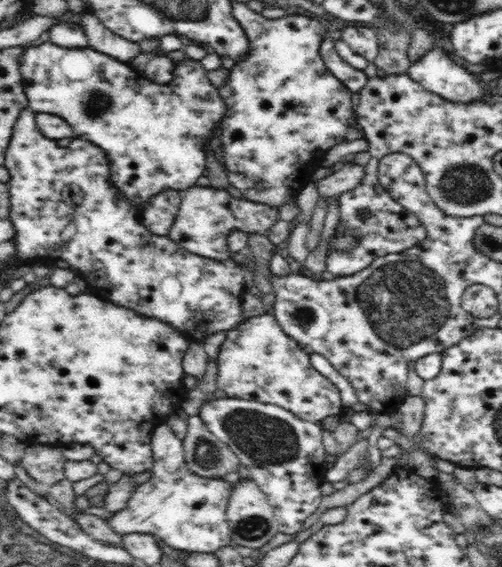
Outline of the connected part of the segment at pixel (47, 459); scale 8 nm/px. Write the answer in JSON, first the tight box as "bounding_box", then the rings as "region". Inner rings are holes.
{"bounding_box":[20,444,66,486],"region":[[[38,444],[26,446],[20,463],[33,479],[52,486],[65,478],[66,462],[59,446]]]}

